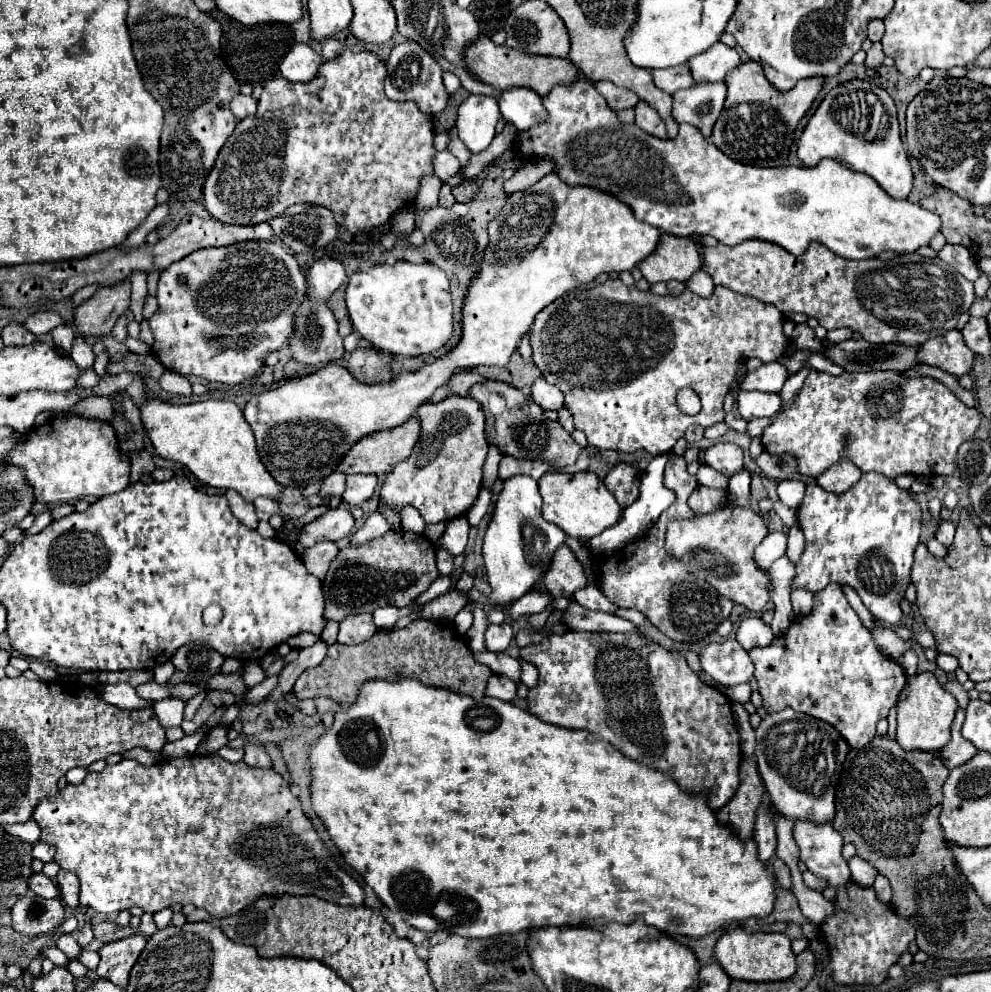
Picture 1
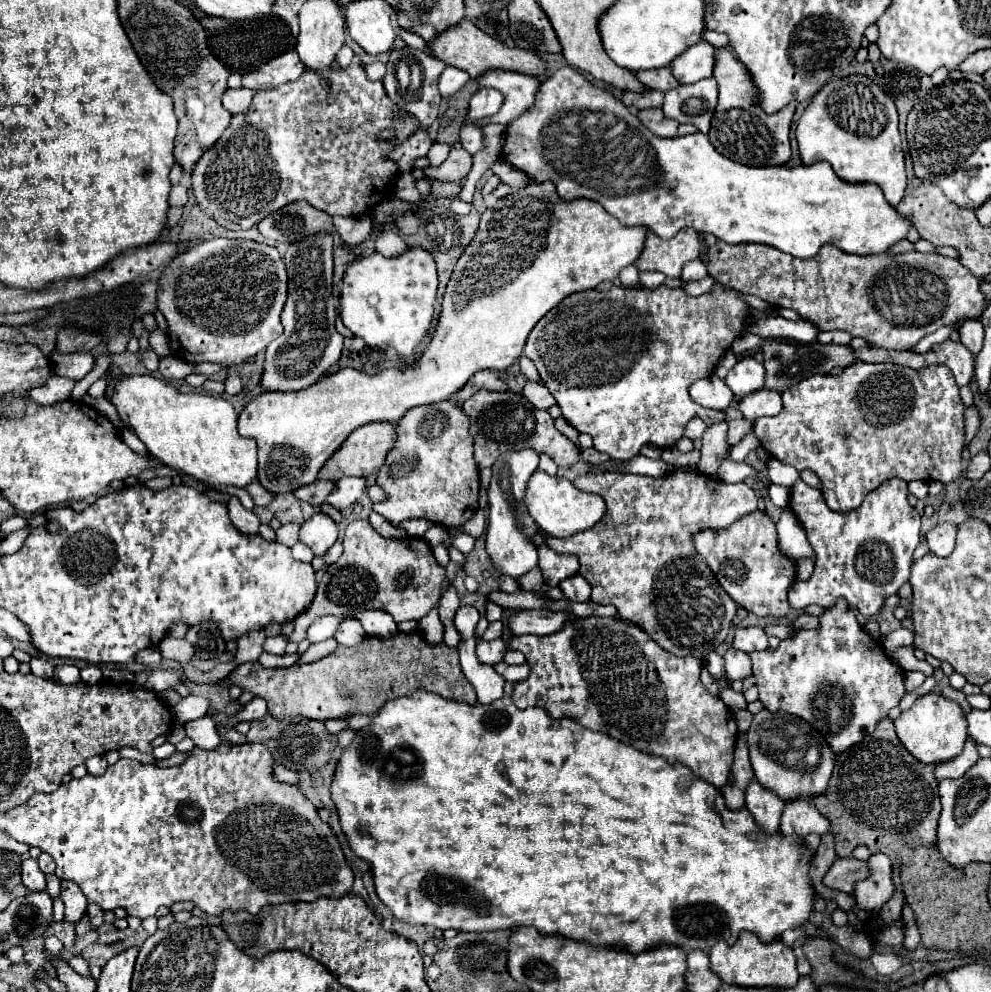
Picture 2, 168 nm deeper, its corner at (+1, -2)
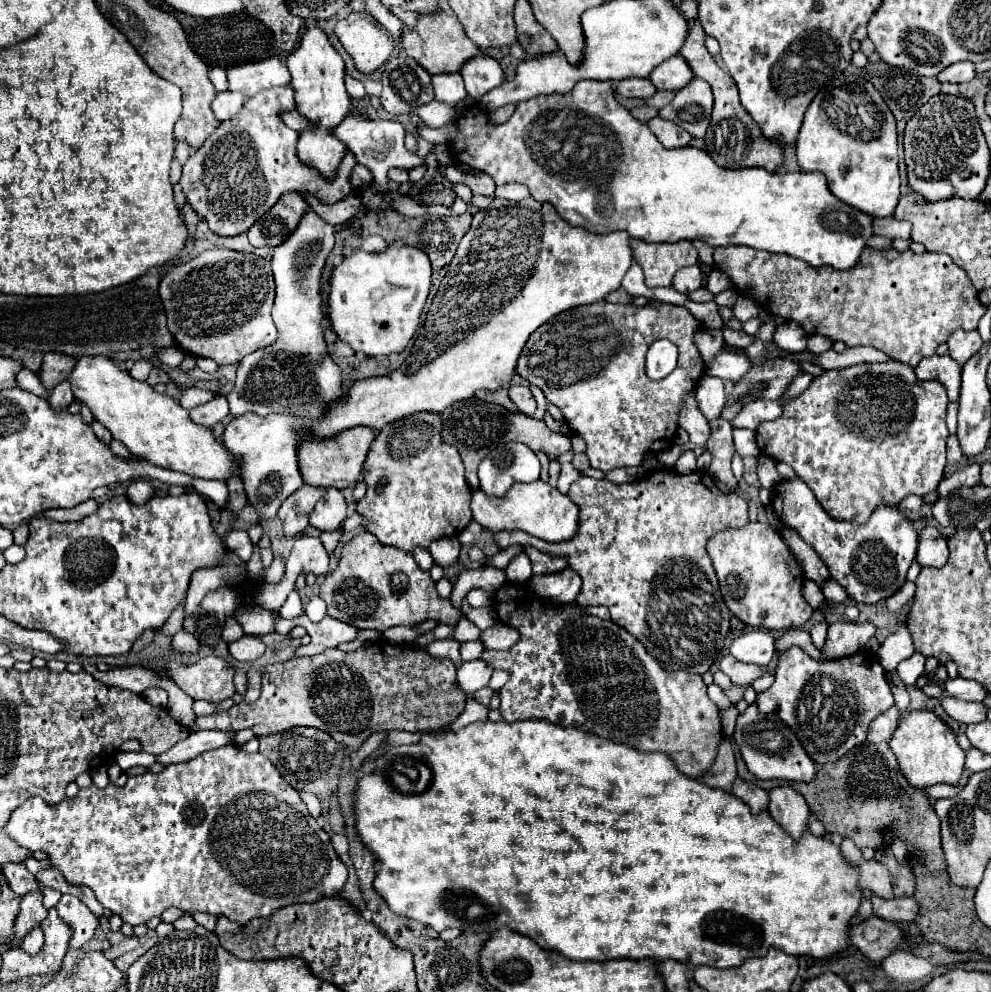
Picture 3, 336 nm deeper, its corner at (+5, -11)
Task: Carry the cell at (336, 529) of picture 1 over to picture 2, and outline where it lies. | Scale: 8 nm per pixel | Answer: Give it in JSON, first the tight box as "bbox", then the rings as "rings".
{"bbox":[299,513,339,557],"rings":[[[315,513],[311,519],[307,519],[301,525],[299,541],[305,543],[315,553],[315,557],[323,557],[327,549],[337,541],[337,533],[339,529],[331,517]]]}

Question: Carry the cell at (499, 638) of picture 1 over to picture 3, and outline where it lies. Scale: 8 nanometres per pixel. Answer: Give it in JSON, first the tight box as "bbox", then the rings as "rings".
{"bbox":[457,660,493,694],"rings":[[[471,660],[471,662],[463,662],[461,668],[457,670],[457,682],[465,694],[473,694],[479,688],[485,688],[489,684],[491,674],[493,668],[487,662]]]}

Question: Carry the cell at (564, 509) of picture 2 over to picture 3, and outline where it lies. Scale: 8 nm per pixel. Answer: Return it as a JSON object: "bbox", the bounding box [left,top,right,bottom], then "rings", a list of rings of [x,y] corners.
{"bbox":[471,480,579,544],"rings":[[[535,480],[529,484],[517,482],[515,486],[511,486],[505,498],[487,498],[481,490],[473,490],[471,510],[473,510],[473,520],[477,520],[483,528],[491,532],[523,530],[535,538],[555,542],[555,544],[573,538],[579,530],[579,506],[543,480]]]}

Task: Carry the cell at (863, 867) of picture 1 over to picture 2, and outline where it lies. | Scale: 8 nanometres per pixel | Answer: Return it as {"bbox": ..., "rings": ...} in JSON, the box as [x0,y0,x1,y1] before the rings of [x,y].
{"bbox":[855,853,893,915],"rings":[[[875,853],[867,863],[871,867],[871,877],[855,885],[855,899],[863,911],[877,915],[881,907],[893,897],[891,859],[883,853]]]}

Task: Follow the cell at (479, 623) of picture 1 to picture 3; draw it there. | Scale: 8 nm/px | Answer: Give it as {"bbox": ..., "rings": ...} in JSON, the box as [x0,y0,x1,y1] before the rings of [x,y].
{"bbox":[455,616,481,642],"rings":[[[461,616],[459,624],[457,624],[455,640],[459,640],[459,642],[465,642],[465,640],[479,640],[479,636],[481,636],[481,630],[479,630],[473,622],[469,622],[469,618]]]}

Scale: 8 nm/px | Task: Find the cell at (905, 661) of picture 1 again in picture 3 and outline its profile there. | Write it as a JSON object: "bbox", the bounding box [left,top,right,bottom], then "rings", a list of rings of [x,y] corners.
{"bbox":[897,652,925,686],"rings":[[[915,652],[911,658],[903,660],[899,666],[897,666],[897,676],[901,678],[901,682],[905,686],[911,686],[915,684],[915,680],[923,674],[923,664],[925,664],[925,656]]]}

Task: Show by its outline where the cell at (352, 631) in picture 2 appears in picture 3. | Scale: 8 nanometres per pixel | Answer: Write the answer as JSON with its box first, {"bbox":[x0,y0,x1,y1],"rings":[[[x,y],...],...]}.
{"bbox":[275,616,357,658],"rings":[[[279,616],[275,619],[275,632],[278,634],[286,634],[297,625],[303,626],[305,630],[309,630],[311,636],[311,644],[309,646],[299,646],[293,658],[313,658],[315,654],[327,650],[327,648],[337,648],[343,642],[353,642],[357,638],[357,628],[349,626],[341,620],[333,620],[329,616],[325,616],[321,622],[313,624],[307,616],[301,616],[292,620],[285,620]]]}

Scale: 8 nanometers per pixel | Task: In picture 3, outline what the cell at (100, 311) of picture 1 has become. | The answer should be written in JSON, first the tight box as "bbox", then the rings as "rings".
{"bbox":[39,352,77,392],"rings":[[[47,352],[43,358],[43,366],[39,370],[39,376],[43,380],[43,384],[49,388],[49,392],[53,390],[53,386],[57,386],[61,380],[69,378],[69,374],[73,372],[77,364],[77,358],[67,356],[67,354],[59,354],[59,352]]]}

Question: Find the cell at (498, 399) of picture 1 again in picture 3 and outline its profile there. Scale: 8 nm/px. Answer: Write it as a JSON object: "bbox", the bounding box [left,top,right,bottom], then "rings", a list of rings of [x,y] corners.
{"bbox":[443,398,571,490],"rings":[[[469,398],[463,402],[457,402],[455,406],[447,408],[443,418],[443,440],[451,446],[455,446],[463,458],[465,470],[467,470],[467,484],[475,490],[479,488],[477,478],[477,466],[479,462],[491,452],[493,446],[503,442],[521,442],[529,446],[533,452],[545,452],[549,460],[557,460],[561,454],[571,450],[571,440],[563,434],[551,432],[543,420],[535,420],[531,416],[525,416],[521,412],[511,412],[499,404],[489,404],[477,398]]]}

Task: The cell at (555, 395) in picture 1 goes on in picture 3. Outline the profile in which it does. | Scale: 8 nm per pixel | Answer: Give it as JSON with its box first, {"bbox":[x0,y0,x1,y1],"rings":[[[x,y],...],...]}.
{"bbox":[509,386,537,416],"rings":[[[511,386],[509,388],[509,398],[513,400],[513,404],[517,406],[519,412],[523,412],[527,416],[535,414],[537,402],[535,402],[535,398],[533,398],[533,394],[527,386]]]}

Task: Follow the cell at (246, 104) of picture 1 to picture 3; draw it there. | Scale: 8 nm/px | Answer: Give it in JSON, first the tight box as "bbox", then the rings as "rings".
{"bbox":[211,92,245,122],"rings":[[[219,92],[217,98],[213,100],[211,108],[213,108],[217,120],[223,122],[223,120],[231,120],[235,114],[239,114],[239,110],[243,108],[243,102],[245,102],[245,98],[241,94]]]}

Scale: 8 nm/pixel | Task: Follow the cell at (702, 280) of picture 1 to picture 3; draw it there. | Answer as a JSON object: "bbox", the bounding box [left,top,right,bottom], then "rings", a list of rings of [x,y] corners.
{"bbox":[673,264,703,294],"rings":[[[697,264],[681,268],[673,278],[673,288],[683,292],[683,294],[689,294],[701,286],[703,286],[703,274],[701,274],[701,268]]]}

